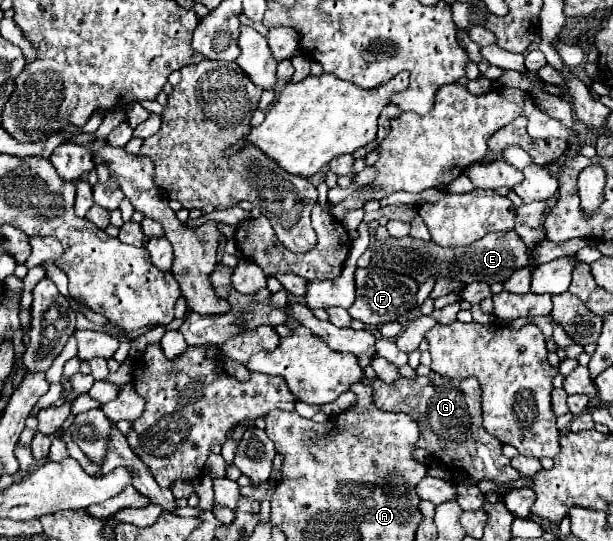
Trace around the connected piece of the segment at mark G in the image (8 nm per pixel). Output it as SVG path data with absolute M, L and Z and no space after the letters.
M436 372L416 378L398 378L392 384L380 378L364 378L374 394L372 402L376 408L386 412L406 412L418 426L420 436L416 448L430 452L450 470L464 472L472 484L488 478L496 484L518 480L520 474L510 466L510 460L502 454L502 444L482 428L482 408L480 408L480 384L476 378L452 380Z

